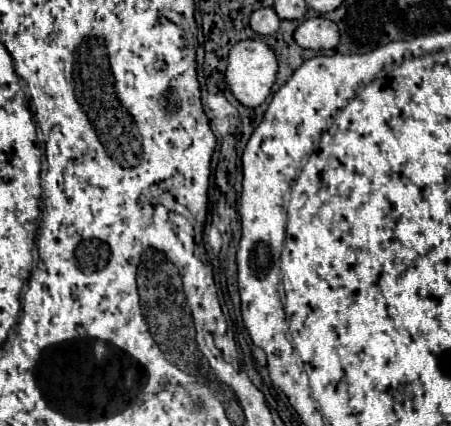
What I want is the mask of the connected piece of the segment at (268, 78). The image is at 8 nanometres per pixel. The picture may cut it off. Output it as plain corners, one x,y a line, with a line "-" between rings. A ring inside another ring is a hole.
241,40
237,42
231,52
229,52
229,66
227,66
227,86
231,88
233,96
249,108
259,106
261,102
265,102
265,98
271,92
271,86
275,84
277,78
277,56
273,54
273,50
261,42
261,40

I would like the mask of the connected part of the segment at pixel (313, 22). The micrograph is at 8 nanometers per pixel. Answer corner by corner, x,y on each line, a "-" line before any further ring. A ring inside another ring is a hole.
323,16
309,18
295,30
295,42
301,48
331,50
331,48
335,48
339,44
337,24
323,18

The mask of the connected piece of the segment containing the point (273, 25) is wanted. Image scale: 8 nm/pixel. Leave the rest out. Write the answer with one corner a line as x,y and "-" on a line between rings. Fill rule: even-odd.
269,6
269,8
259,8
251,14
251,28
257,32
257,34
275,34
279,24
281,24
281,18
277,18
277,12

